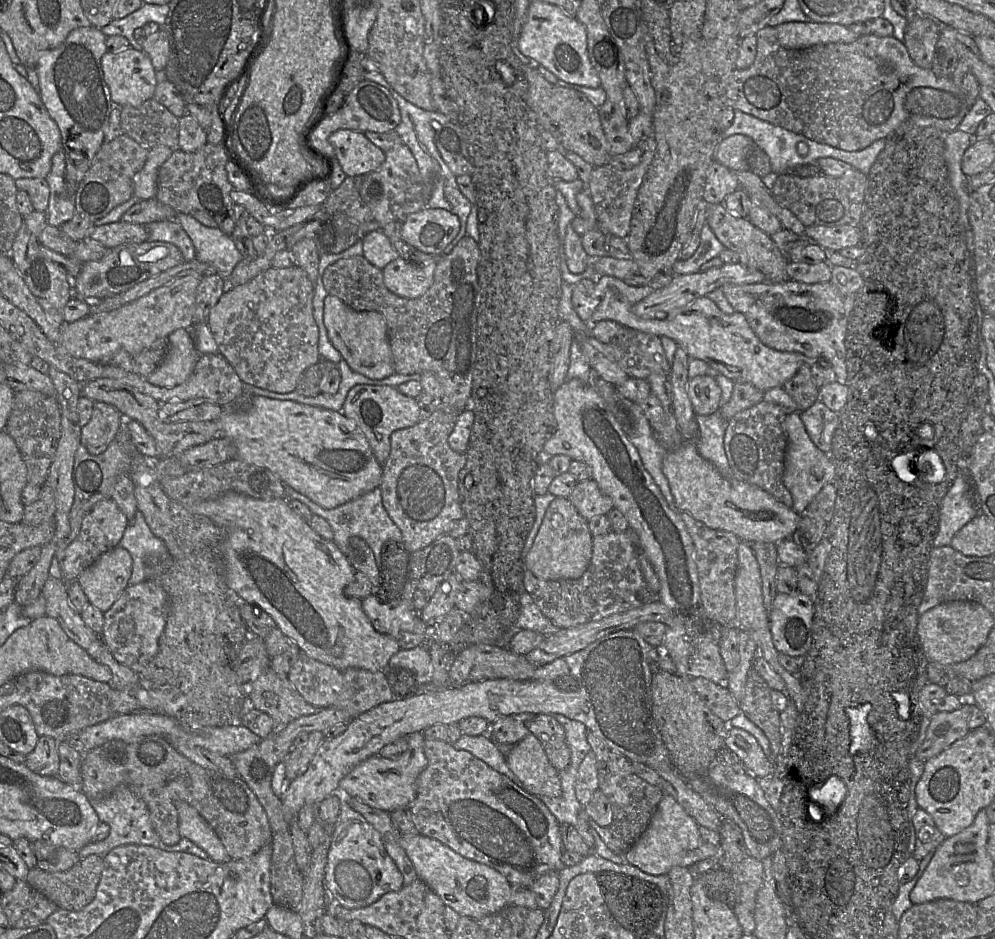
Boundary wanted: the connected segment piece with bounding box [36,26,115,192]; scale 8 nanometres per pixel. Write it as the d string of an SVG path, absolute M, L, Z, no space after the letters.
M93 26L76 28L61 45L44 52L36 66L39 94L59 128L65 155L64 178L68 189L73 192L105 143L104 135L115 106L101 68L101 58L107 52L106 38L100 29Z

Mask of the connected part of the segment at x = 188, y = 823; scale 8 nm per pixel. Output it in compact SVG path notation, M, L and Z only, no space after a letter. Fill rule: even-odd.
M177 801L176 808L182 838L187 838L203 849L214 862L226 863L231 860L215 831L194 807L184 801Z

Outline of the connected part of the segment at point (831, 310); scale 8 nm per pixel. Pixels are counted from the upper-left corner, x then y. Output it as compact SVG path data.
M793 280L782 283L764 282L748 285L724 285L722 292L735 312L743 314L766 346L783 352L800 353L809 361L828 361L840 383L848 384L846 366L846 335L848 322L855 303L854 295L844 295L829 283L805 284Z

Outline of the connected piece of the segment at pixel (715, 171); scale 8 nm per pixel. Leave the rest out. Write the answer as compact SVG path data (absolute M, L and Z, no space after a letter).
M718 162L708 169L703 200L708 205L723 204L725 198L740 189L735 173Z

